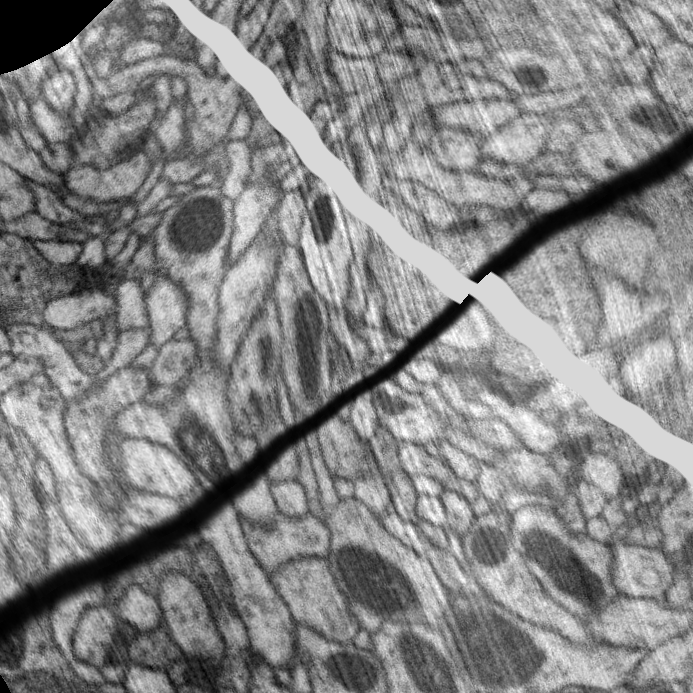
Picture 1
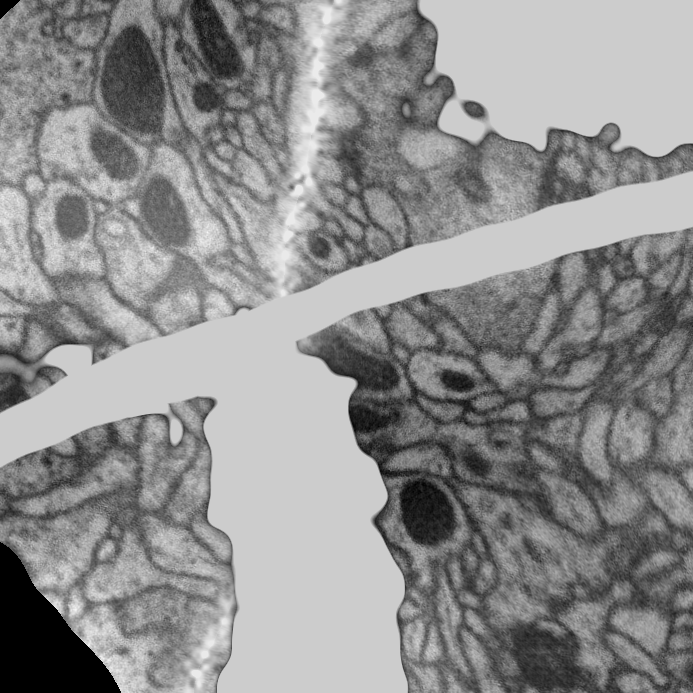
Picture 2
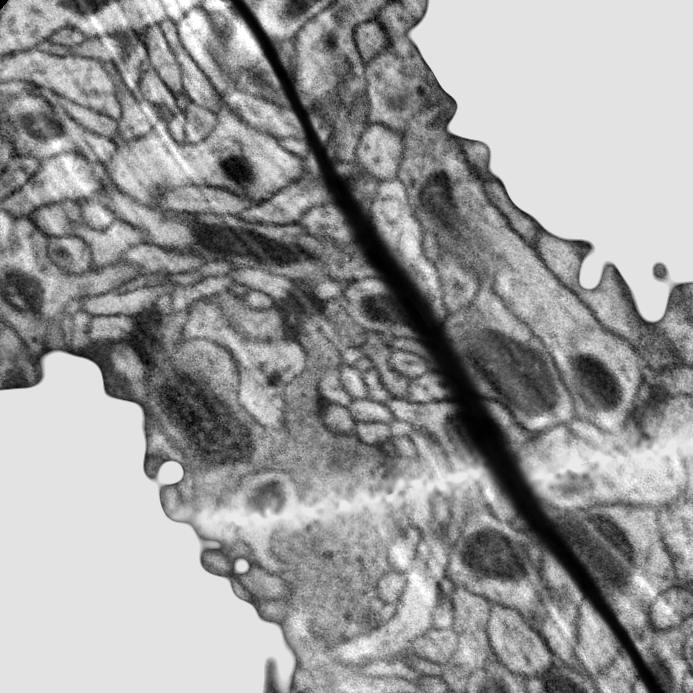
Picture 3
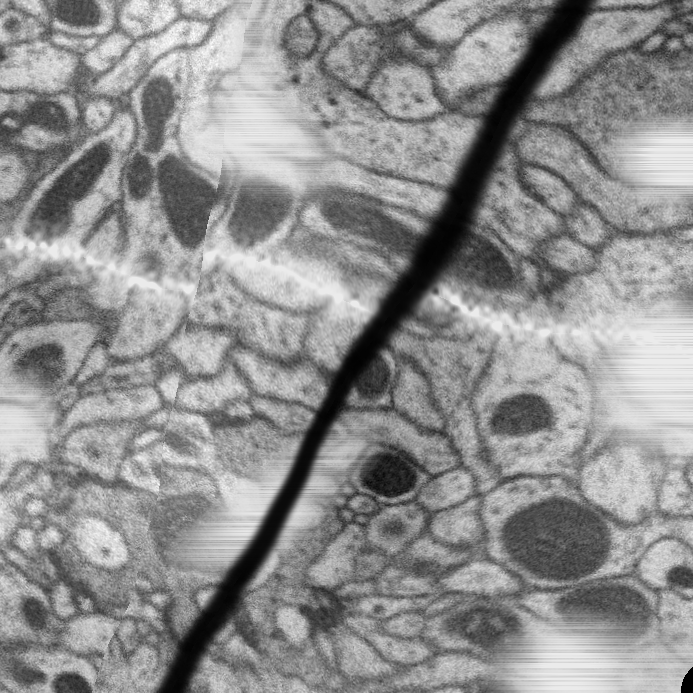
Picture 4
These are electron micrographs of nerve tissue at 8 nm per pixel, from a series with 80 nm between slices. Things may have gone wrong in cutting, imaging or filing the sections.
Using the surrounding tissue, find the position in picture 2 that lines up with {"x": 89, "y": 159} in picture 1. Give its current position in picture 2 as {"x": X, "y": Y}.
{"x": 521, "y": 669}

